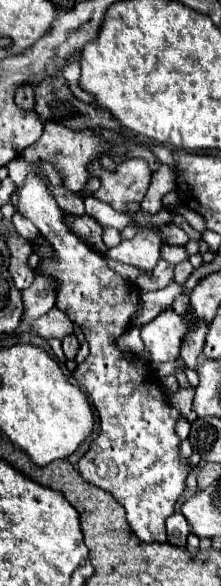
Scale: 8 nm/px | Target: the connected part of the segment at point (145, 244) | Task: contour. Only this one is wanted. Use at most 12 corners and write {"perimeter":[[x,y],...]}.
{"perimeter":[[152,229],[138,231],[106,255],[140,269],[156,267],[160,236]]}

